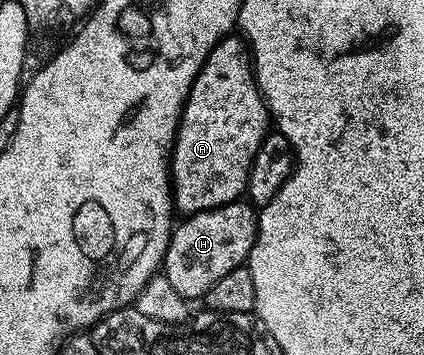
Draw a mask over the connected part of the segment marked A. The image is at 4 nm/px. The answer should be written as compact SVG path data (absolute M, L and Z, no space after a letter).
M237 35L224 36L214 45L197 87L190 87L182 118L178 121L178 137L174 140L170 158L170 178L174 207L182 214L207 212L210 208L235 203L245 193L250 167L268 133L268 109L254 80L252 52L247 41Z

